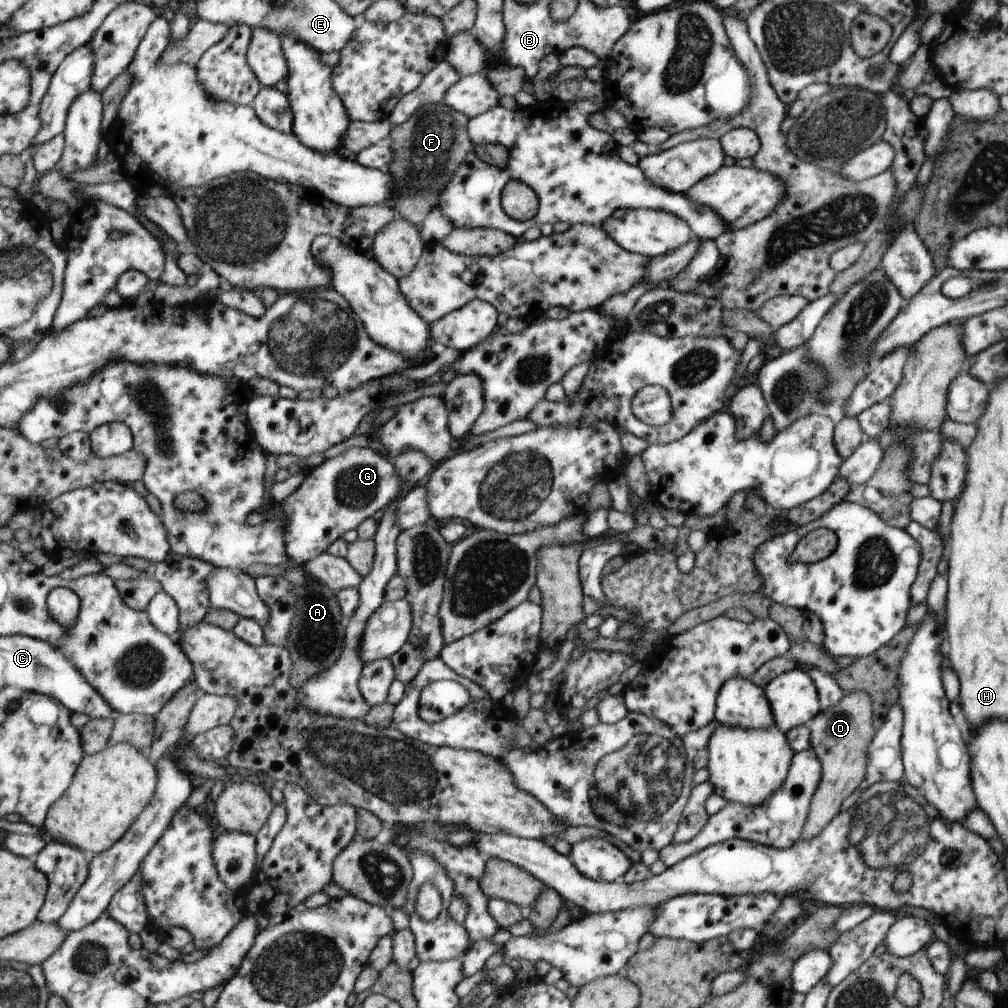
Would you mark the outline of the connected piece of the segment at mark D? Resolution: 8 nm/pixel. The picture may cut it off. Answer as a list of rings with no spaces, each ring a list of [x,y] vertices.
[[[863,690],[843,692],[837,704],[820,710],[807,724],[810,732],[810,749],[815,752],[821,764],[821,780],[811,796],[809,812],[801,829],[800,840],[809,840],[825,830],[831,819],[837,815],[841,801],[849,796],[866,776],[868,751],[874,739],[871,728],[871,699]]]

